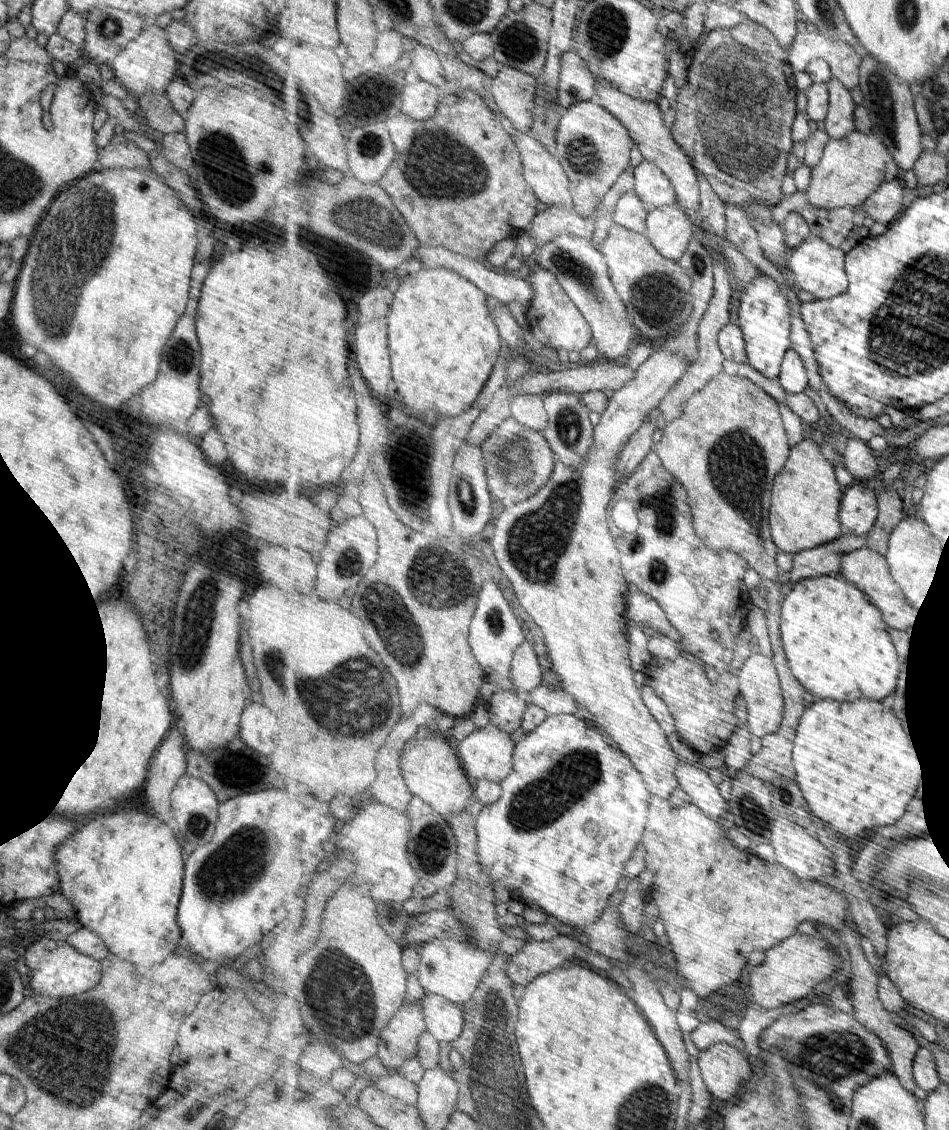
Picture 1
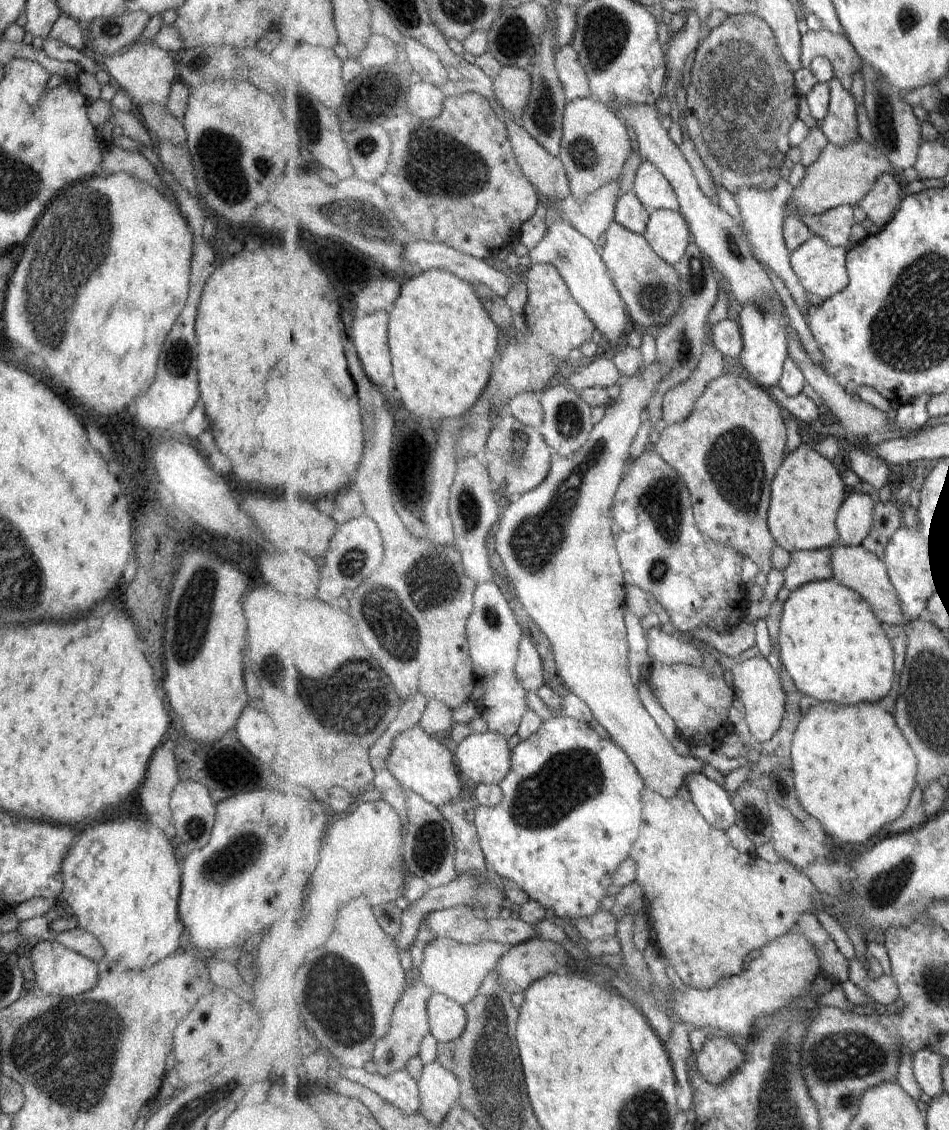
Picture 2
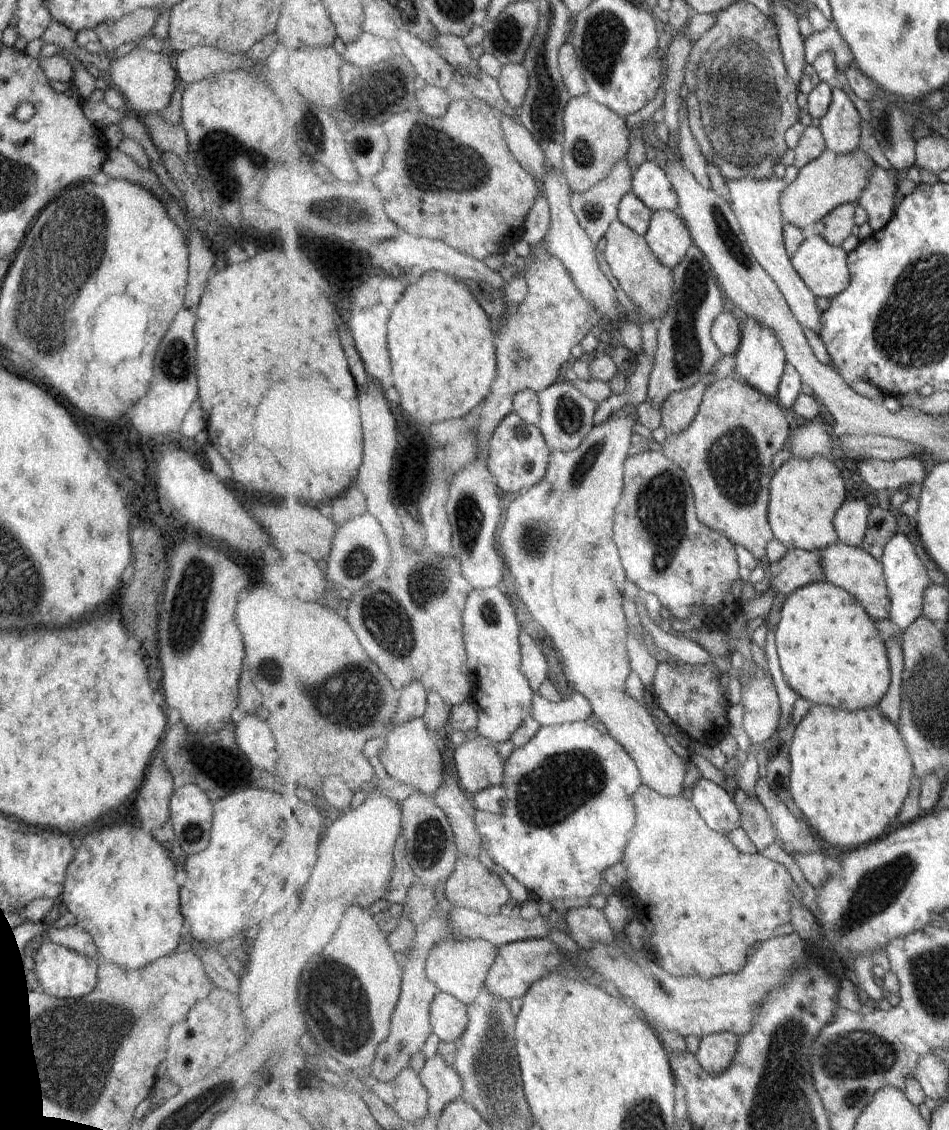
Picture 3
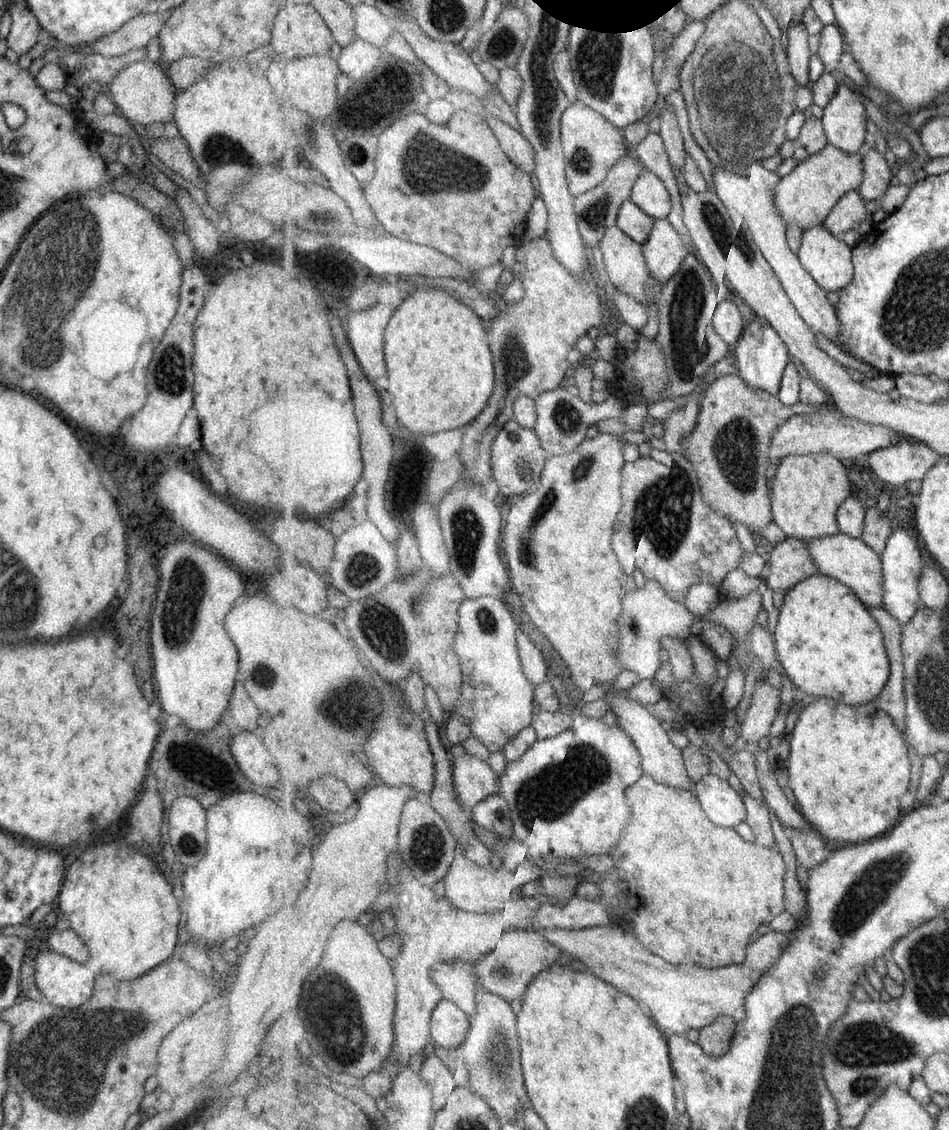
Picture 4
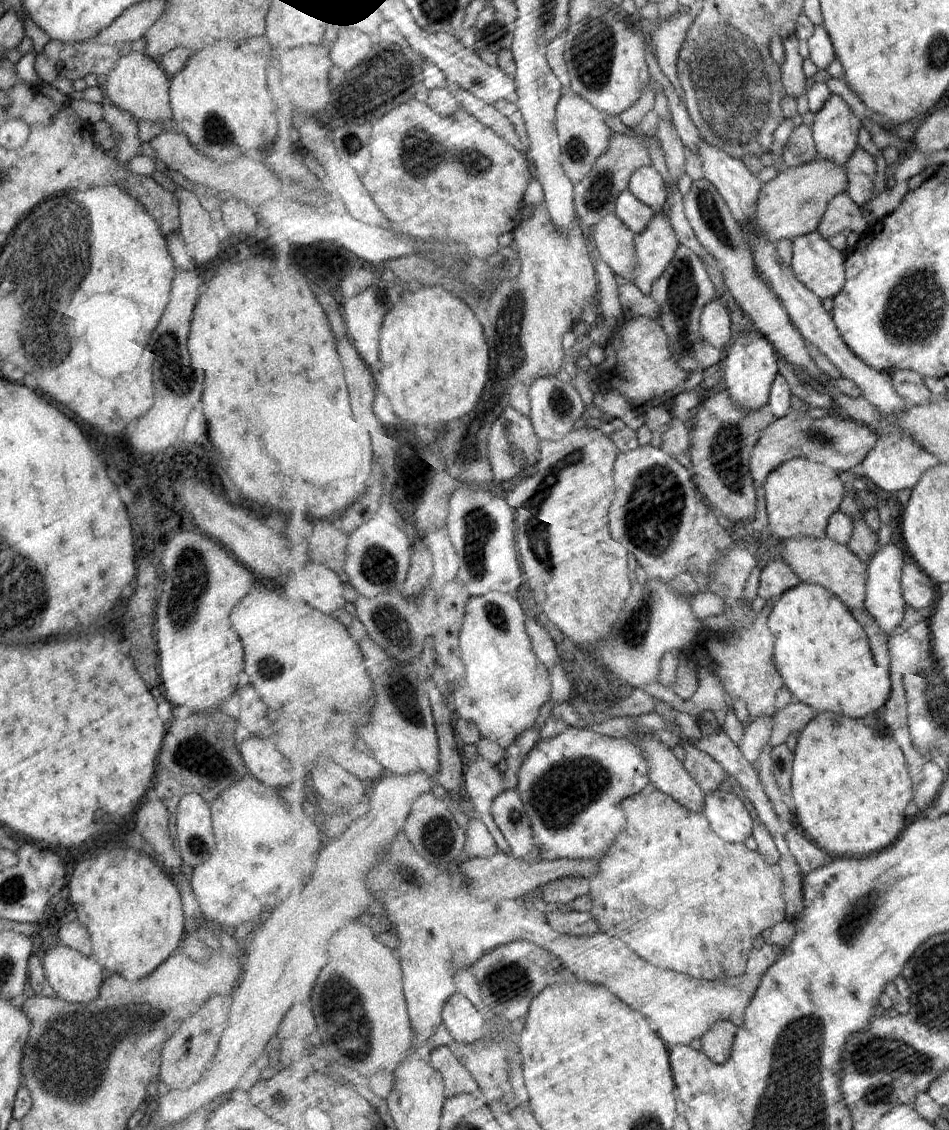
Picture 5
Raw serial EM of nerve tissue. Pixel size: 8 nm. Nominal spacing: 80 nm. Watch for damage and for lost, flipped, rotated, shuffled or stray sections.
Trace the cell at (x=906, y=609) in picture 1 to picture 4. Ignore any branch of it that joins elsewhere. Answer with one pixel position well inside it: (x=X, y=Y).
(x=851, y=560)

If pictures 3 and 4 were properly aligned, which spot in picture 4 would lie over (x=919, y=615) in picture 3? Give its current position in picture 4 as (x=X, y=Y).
(x=922, y=607)

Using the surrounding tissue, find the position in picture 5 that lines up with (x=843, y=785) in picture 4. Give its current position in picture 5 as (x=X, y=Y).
(x=847, y=796)

